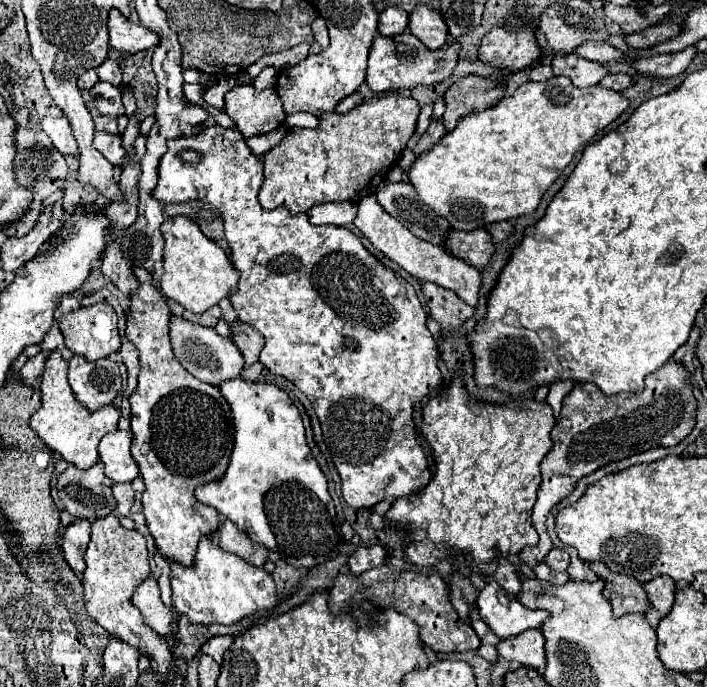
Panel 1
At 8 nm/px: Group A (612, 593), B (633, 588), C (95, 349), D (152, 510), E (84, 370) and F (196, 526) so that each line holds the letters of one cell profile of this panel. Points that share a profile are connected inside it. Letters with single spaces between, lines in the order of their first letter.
A B
C
D F
E

